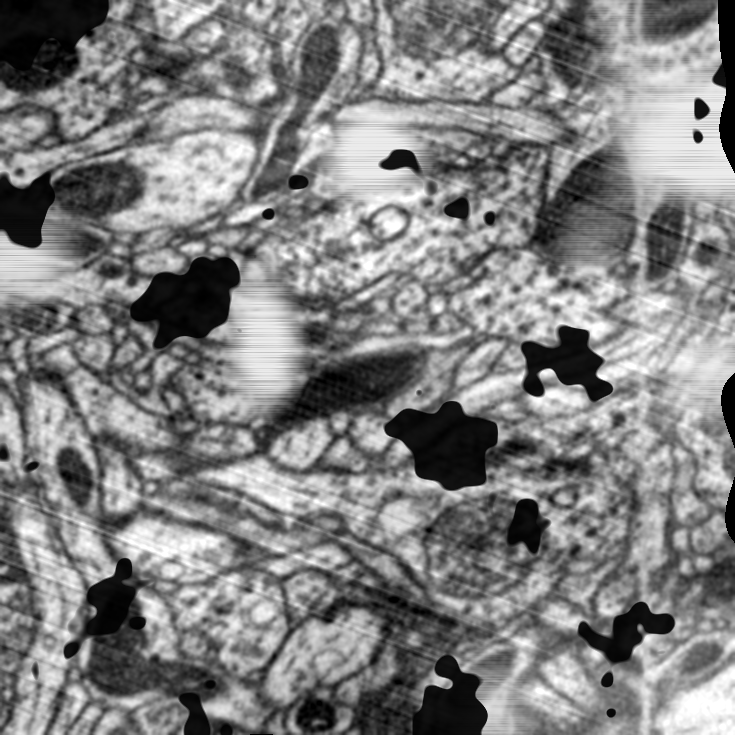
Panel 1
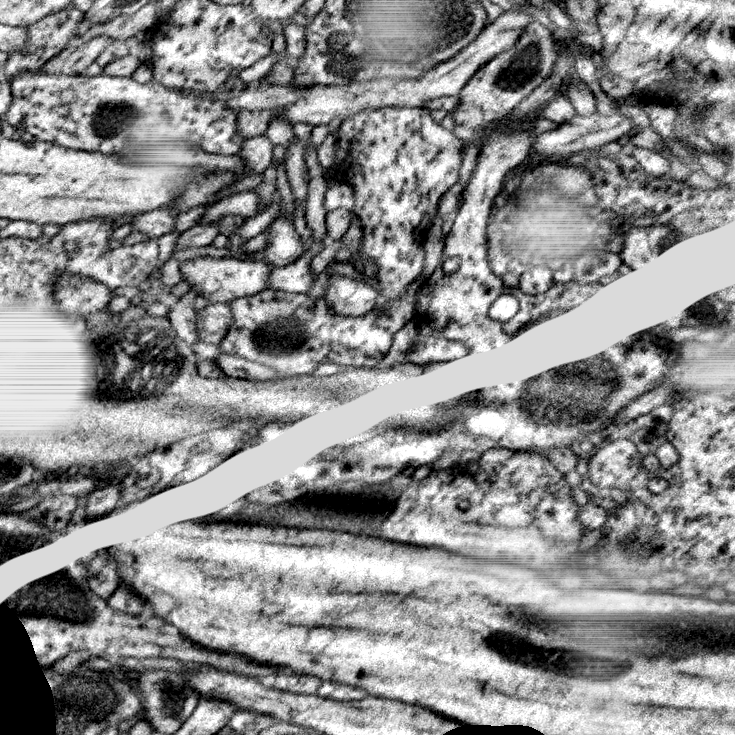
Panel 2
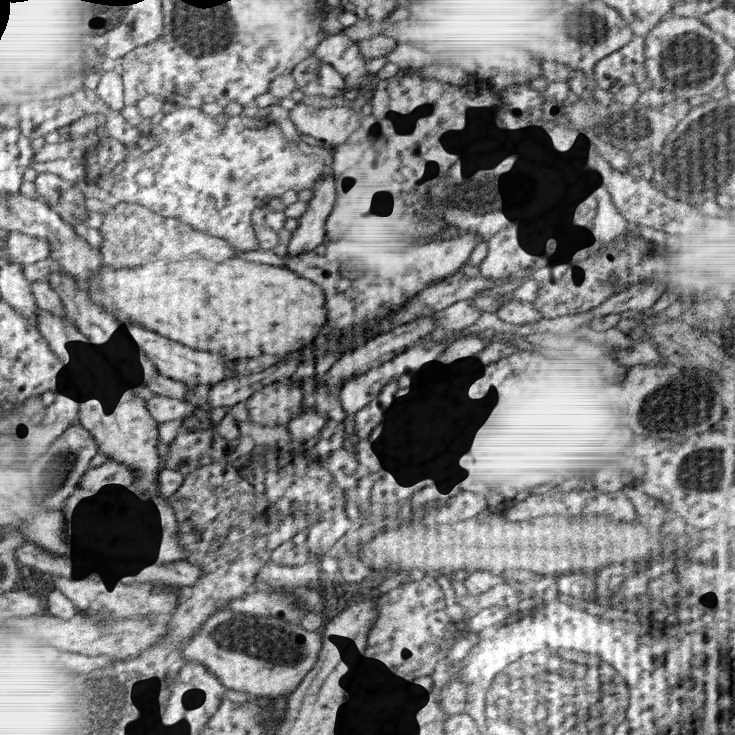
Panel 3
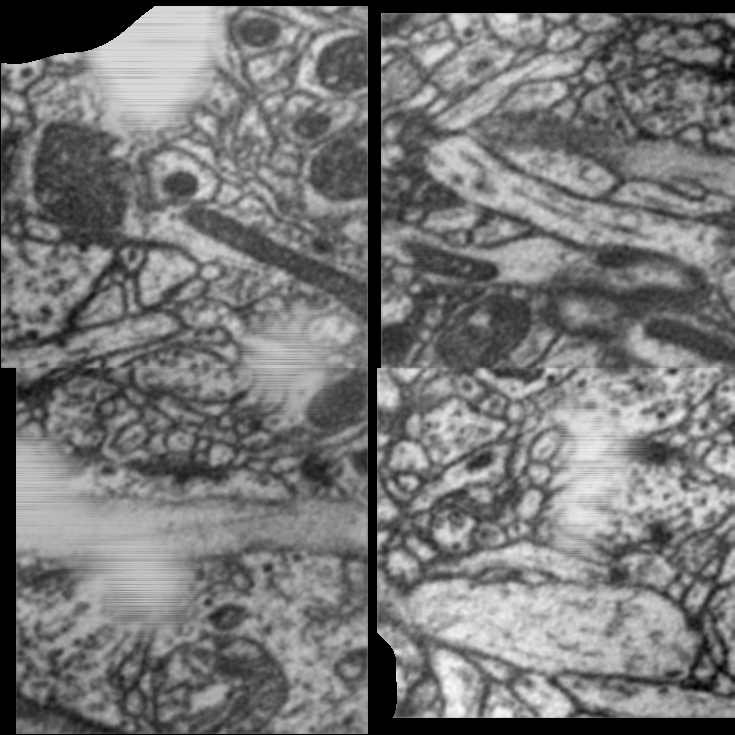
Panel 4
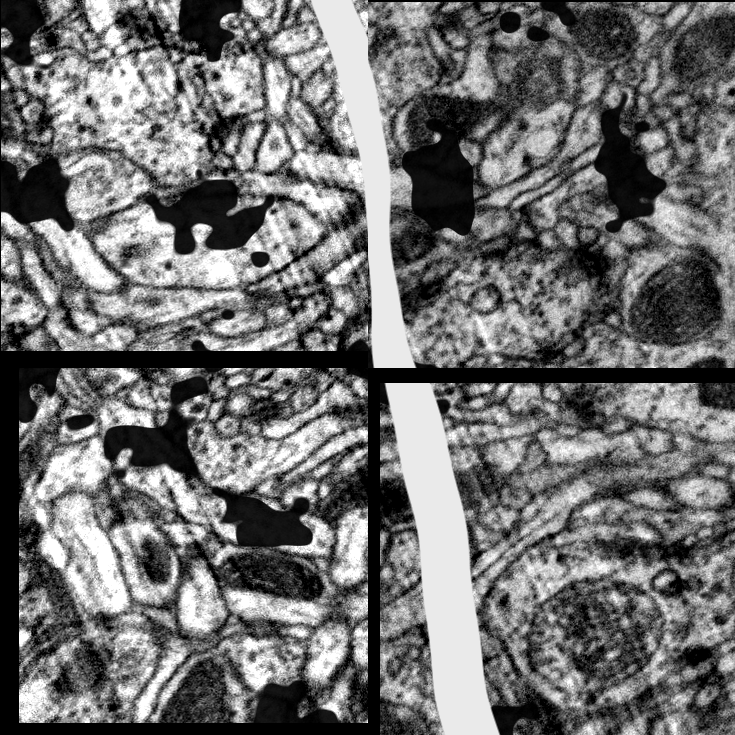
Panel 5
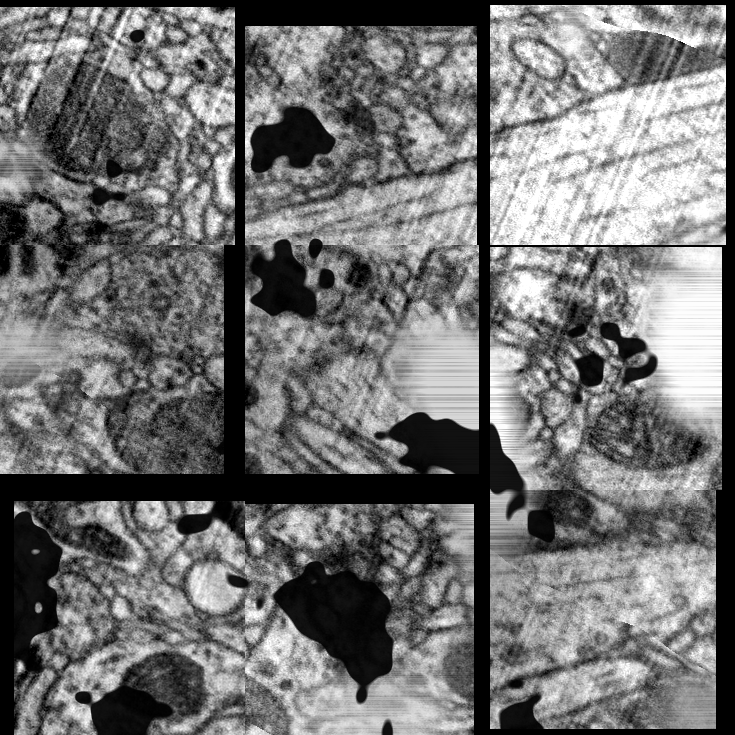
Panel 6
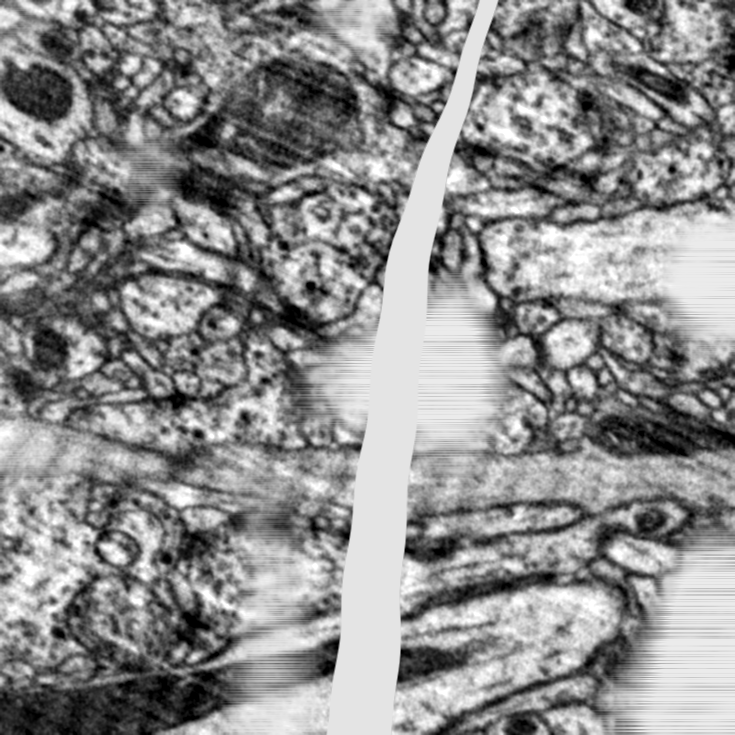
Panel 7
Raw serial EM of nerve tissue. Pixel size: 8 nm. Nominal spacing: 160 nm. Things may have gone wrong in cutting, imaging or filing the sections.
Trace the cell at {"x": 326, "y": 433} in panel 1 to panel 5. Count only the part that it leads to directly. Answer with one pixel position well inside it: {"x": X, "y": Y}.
{"x": 361, "y": 532}

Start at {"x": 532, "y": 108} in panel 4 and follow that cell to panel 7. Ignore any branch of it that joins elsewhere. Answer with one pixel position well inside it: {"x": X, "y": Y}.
{"x": 573, "y": 426}

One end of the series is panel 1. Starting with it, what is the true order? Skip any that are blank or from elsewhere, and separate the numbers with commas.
1, 5, 3, 4, 7, 2, 6

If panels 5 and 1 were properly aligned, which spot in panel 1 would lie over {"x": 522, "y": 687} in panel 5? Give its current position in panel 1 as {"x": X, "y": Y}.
{"x": 410, "y": 599}

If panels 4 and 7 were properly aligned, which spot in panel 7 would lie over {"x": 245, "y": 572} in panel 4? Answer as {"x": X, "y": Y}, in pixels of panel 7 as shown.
{"x": 103, "y": 502}

